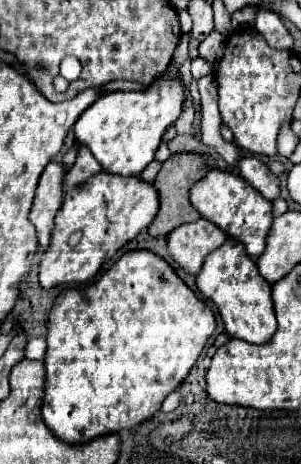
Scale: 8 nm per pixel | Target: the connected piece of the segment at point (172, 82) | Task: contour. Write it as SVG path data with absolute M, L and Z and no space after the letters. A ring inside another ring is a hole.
M173 66L159 76L153 86L131 92L107 92L99 96L73 126L79 144L89 146L105 172L121 176L137 176L155 158L163 132L181 116L185 90L181 74Z

